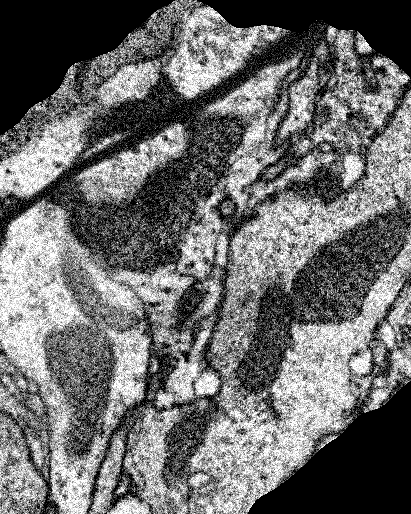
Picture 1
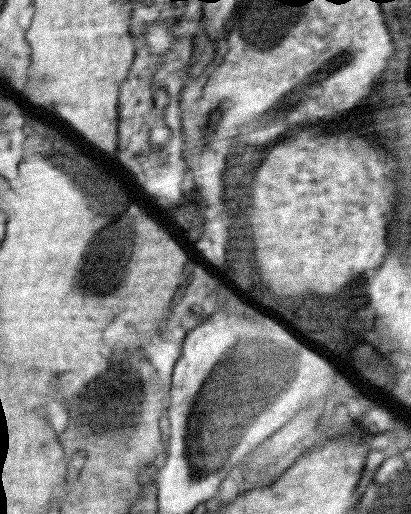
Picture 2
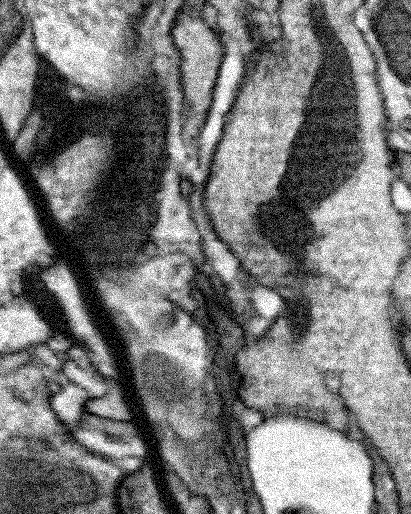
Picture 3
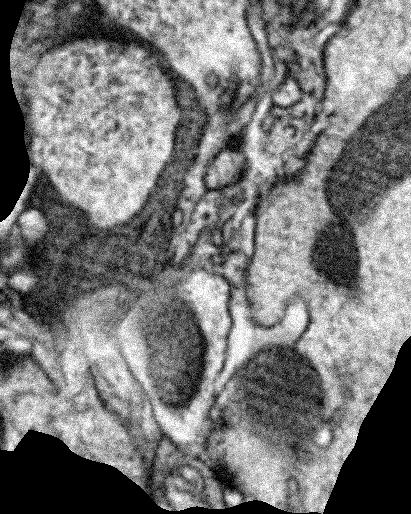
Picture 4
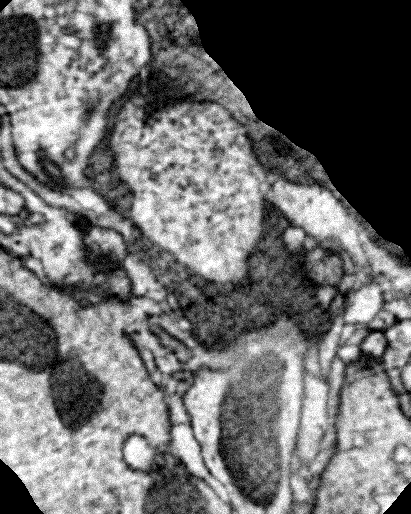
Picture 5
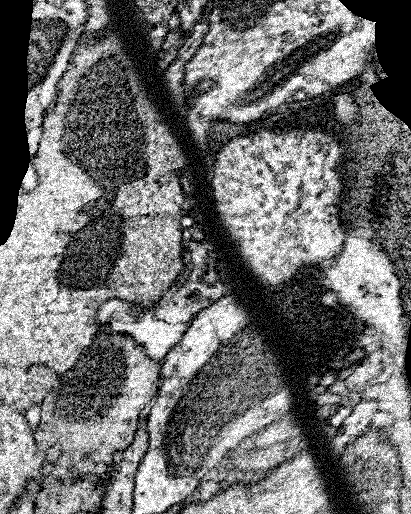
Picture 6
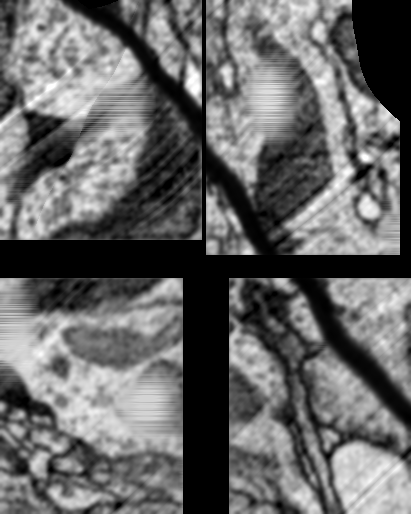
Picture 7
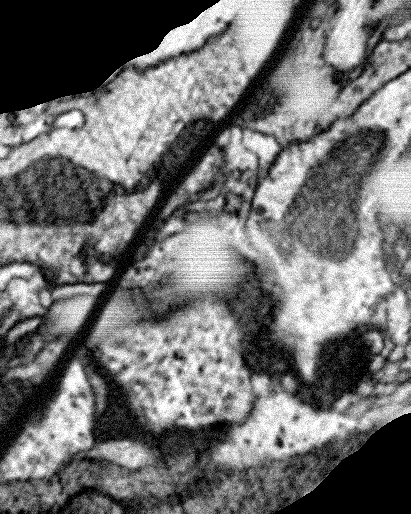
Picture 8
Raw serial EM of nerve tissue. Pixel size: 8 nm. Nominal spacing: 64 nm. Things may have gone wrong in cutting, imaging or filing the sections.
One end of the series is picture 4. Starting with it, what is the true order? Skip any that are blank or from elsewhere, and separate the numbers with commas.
4, 5, 2, 6, 8, 1, 7, 3

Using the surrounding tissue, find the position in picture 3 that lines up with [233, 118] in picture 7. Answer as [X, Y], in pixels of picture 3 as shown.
[278, 96]

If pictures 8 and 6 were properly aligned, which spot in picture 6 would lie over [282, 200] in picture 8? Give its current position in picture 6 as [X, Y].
[230, 329]

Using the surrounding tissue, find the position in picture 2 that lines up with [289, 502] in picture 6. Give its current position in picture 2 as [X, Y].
[307, 502]

